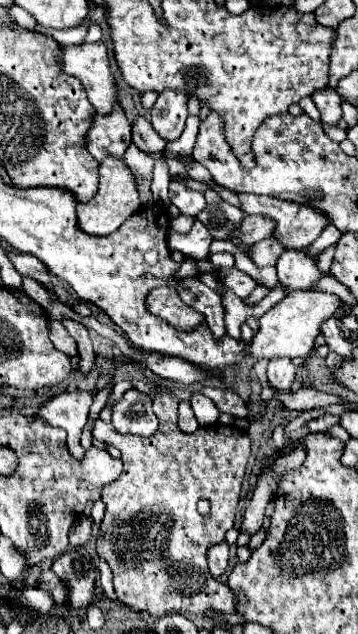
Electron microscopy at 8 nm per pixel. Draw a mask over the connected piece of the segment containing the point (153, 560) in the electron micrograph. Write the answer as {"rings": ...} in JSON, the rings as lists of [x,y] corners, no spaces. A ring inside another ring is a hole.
{"rings":[[[156,393],[154,395],[154,413],[156,417],[160,419],[160,427],[158,431],[152,435],[152,437],[136,437],[136,435],[122,435],[118,431],[114,431],[112,423],[104,423],[104,421],[96,421],[94,425],[94,431],[92,435],[108,445],[114,445],[122,451],[122,463],[124,463],[124,471],[120,475],[118,481],[110,483],[104,487],[102,491],[102,501],[106,503],[106,513],[104,513],[104,519],[100,523],[100,533],[98,533],[98,541],[96,541],[96,549],[98,549],[98,555],[110,565],[112,573],[114,573],[114,591],[118,595],[118,599],[122,603],[126,603],[128,607],[134,607],[138,611],[146,611],[150,615],[156,615],[156,617],[162,617],[166,613],[206,613],[208,609],[216,609],[216,611],[226,611],[226,613],[234,613],[234,595],[230,591],[230,587],[226,583],[220,583],[218,579],[214,579],[208,571],[208,563],[206,563],[206,549],[210,547],[210,543],[220,543],[226,535],[228,529],[234,527],[234,517],[236,517],[236,509],[238,509],[238,501],[240,501],[240,491],[242,491],[242,481],[244,481],[244,473],[246,473],[246,463],[248,463],[248,457],[250,457],[250,437],[244,429],[238,429],[238,427],[226,427],[226,425],[208,425],[208,427],[200,427],[196,433],[182,433],[180,427],[178,427],[178,399],[172,395],[172,393]],[[200,497],[206,497],[210,499],[212,503],[212,511],[210,511],[210,517],[202,517],[198,511],[196,511],[196,501]]]}

